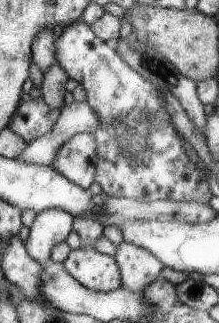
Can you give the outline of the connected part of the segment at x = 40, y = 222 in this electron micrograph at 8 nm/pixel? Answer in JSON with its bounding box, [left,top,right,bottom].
[26,209,74,264]

